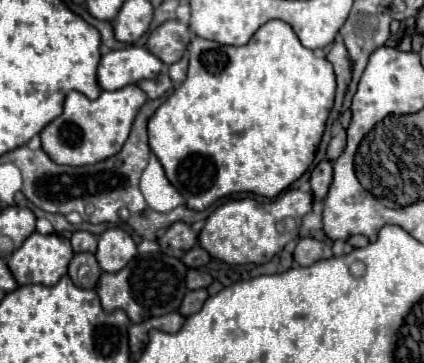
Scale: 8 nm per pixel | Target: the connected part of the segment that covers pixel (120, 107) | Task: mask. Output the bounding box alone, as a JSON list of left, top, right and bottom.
[40,84,146,166]

